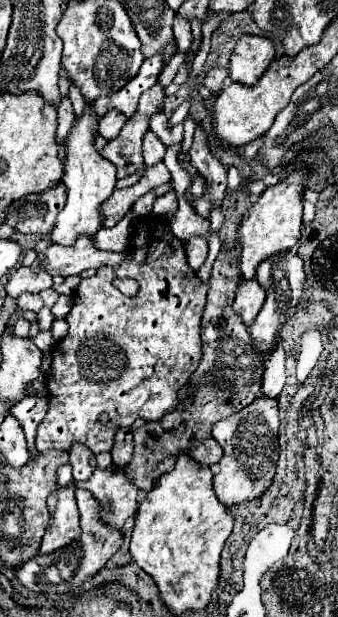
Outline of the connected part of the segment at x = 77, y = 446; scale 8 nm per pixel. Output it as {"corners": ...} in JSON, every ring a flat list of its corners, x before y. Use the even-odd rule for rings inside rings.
{"corners":[[73,443,69,449,69,463,73,465,73,479,83,481,89,479,91,473,95,471,95,455,89,447,81,443]]}

